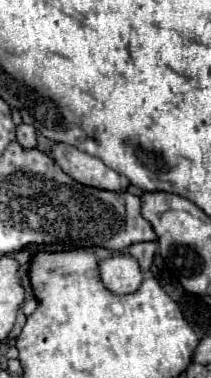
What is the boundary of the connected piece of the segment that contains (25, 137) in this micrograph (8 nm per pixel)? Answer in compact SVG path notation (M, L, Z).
M29 124L17 126L17 142L21 144L21 148L31 150L35 146L35 128Z

